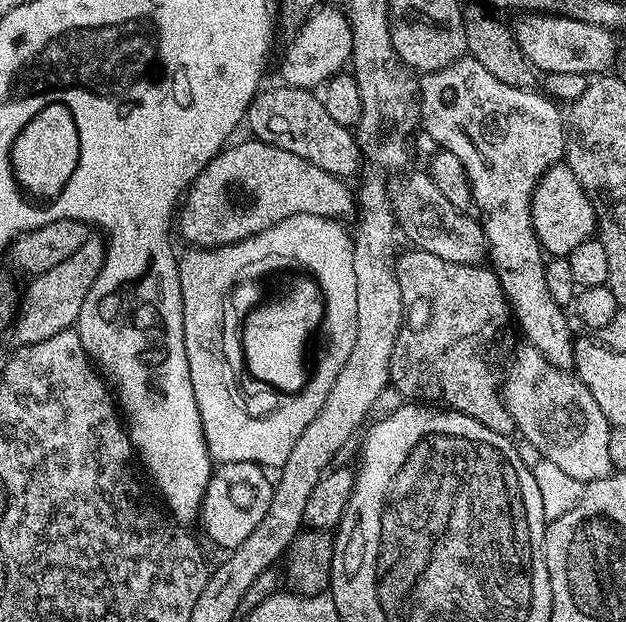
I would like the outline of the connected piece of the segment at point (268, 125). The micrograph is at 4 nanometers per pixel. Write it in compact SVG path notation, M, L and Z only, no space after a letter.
M285 85L265 91L255 95L247 111L246 125L250 127L253 138L287 149L339 178L346 179L357 173L358 162L361 164L364 156L358 150L355 132L337 124L329 116L319 94L309 88Z

